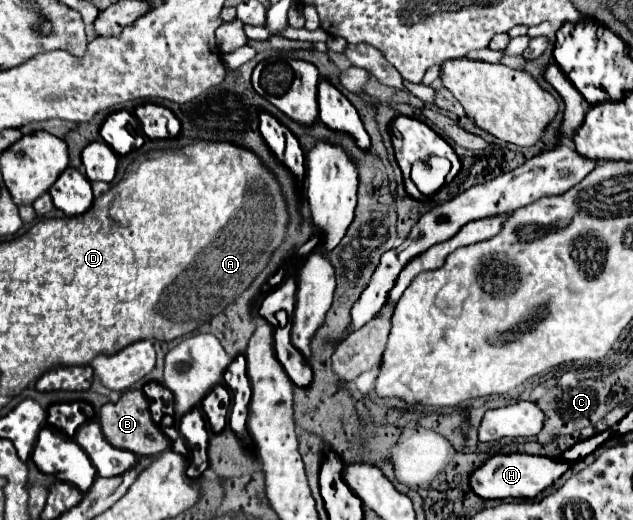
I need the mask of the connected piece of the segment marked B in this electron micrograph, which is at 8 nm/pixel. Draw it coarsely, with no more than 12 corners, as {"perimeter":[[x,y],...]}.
{"perimeter":[[142,390],[104,404],[100,426],[112,446],[160,454],[170,440],[156,428]]}

